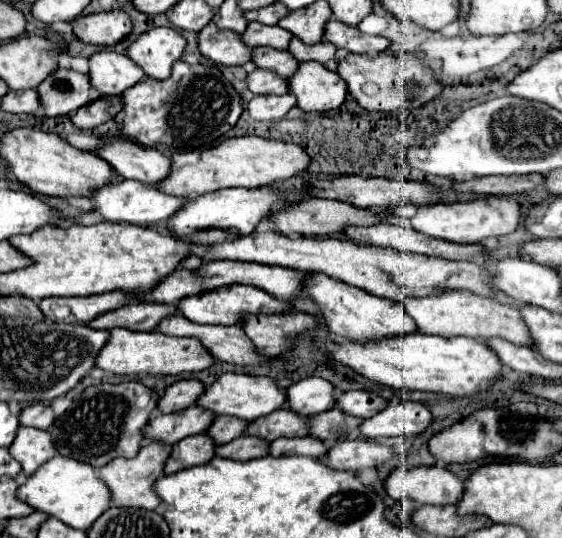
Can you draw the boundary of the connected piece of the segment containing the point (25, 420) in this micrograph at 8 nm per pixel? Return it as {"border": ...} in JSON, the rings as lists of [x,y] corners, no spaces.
{"border":[[[30,405],[20,413],[20,425],[36,427],[36,429],[48,429],[54,425],[56,413],[48,405]]]}

